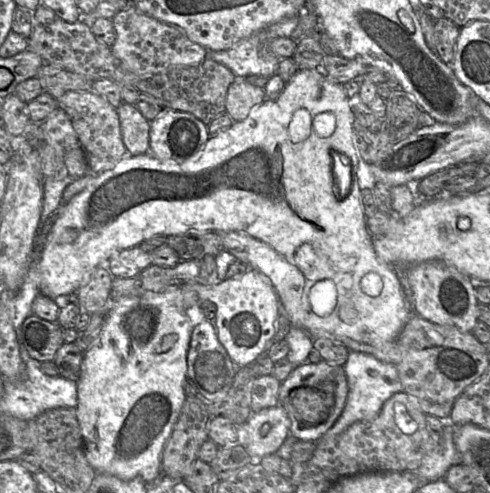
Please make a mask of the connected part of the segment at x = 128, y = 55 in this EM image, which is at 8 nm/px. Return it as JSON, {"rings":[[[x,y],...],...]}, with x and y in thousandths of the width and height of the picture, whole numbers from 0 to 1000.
{"rings":[[[276,16],[245,20],[229,45],[237,81],[227,99],[255,138],[288,158],[304,158],[361,136],[402,134],[424,116],[424,101],[390,83],[378,65],[355,51],[329,45]]]}

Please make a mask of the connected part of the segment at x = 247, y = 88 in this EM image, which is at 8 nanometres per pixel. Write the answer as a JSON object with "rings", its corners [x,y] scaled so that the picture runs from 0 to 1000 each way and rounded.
{"rings":[[[482,156],[465,178],[459,221],[478,247],[494,245],[541,199],[537,178],[504,166],[500,156]]]}

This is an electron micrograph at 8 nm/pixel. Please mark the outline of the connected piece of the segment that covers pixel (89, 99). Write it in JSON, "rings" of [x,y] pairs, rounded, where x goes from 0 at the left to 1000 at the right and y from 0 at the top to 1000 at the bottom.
{"rings":[[[188,183],[139,185],[116,199],[116,207],[147,245],[161,290],[176,310],[182,351],[202,353],[222,345],[259,314],[241,229],[214,199]]]}

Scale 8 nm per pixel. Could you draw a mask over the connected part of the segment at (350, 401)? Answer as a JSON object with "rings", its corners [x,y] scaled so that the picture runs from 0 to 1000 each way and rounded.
{"rings":[[[714,712],[700,744],[712,787],[706,819],[692,850],[657,888],[684,888],[731,854],[761,852],[776,840],[790,811],[804,799],[822,795],[808,742],[780,734],[755,718]]]}

